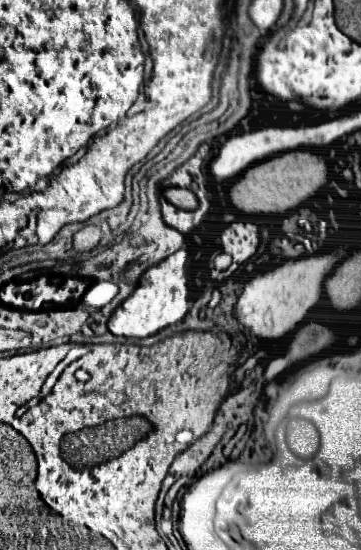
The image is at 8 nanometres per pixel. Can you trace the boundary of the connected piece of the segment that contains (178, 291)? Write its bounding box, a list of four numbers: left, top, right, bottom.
[109,250,189,338]

